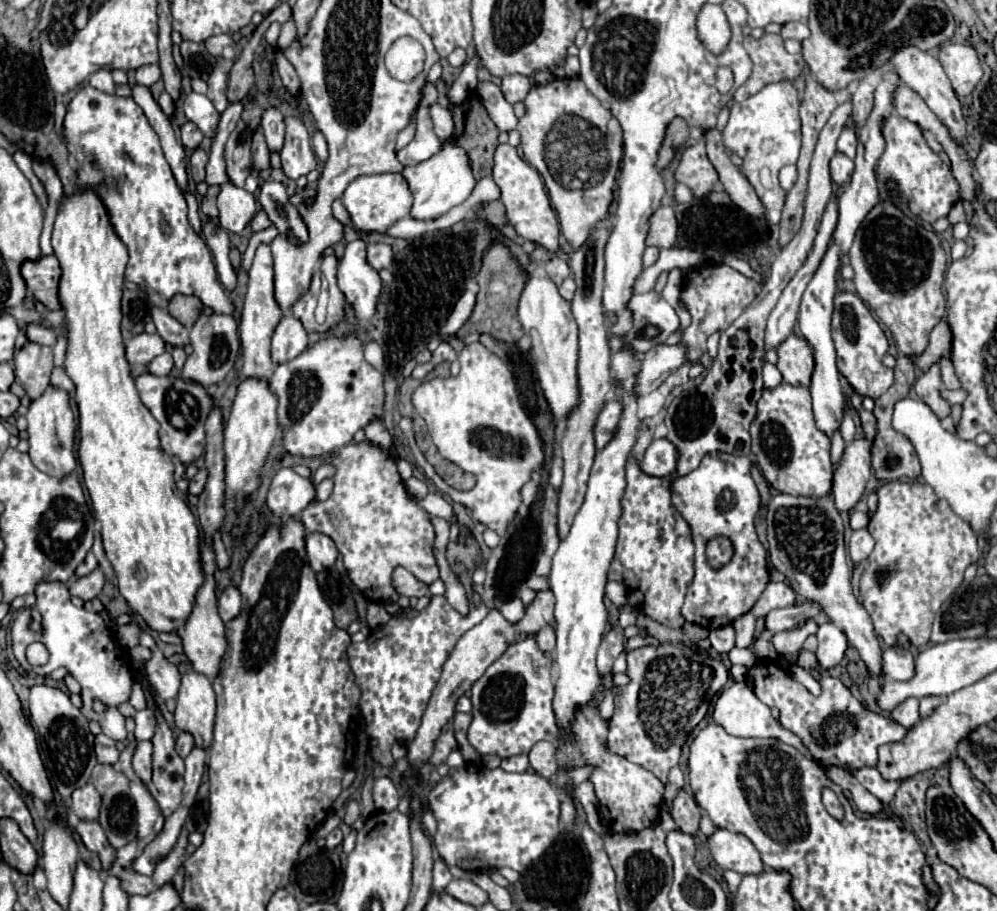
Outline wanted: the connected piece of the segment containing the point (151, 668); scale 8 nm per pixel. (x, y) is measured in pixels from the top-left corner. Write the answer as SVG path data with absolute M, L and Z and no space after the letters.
M149 632L141 634L141 642L139 644L151 650L151 658L147 662L147 674L149 674L151 684L155 686L159 698L163 698L163 700L175 698L177 690L179 690L179 680L181 680L181 674L179 674L177 666L173 666L161 654L161 650L157 648L157 644L155 644L155 640L153 640L153 636Z

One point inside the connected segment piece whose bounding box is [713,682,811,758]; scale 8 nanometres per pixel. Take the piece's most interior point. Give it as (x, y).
(738, 710)

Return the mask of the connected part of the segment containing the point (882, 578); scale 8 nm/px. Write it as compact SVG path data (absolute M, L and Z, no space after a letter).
M895 480L883 484L877 494L879 506L867 524L867 530L875 540L875 548L869 558L853 570L853 592L859 604L863 604L863 608L871 616L875 634L883 638L885 646L893 646L897 642L897 634L905 632L913 646L921 648L929 644L935 612L941 608L943 600L947 600L951 592L961 586L965 568L981 558L977 536L965 520L955 516L947 500L935 496L929 484Z

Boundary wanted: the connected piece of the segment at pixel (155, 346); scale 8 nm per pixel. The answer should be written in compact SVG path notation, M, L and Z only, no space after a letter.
M139 334L133 336L127 346L127 360L129 364L149 364L155 356L165 352L165 342L159 334Z

